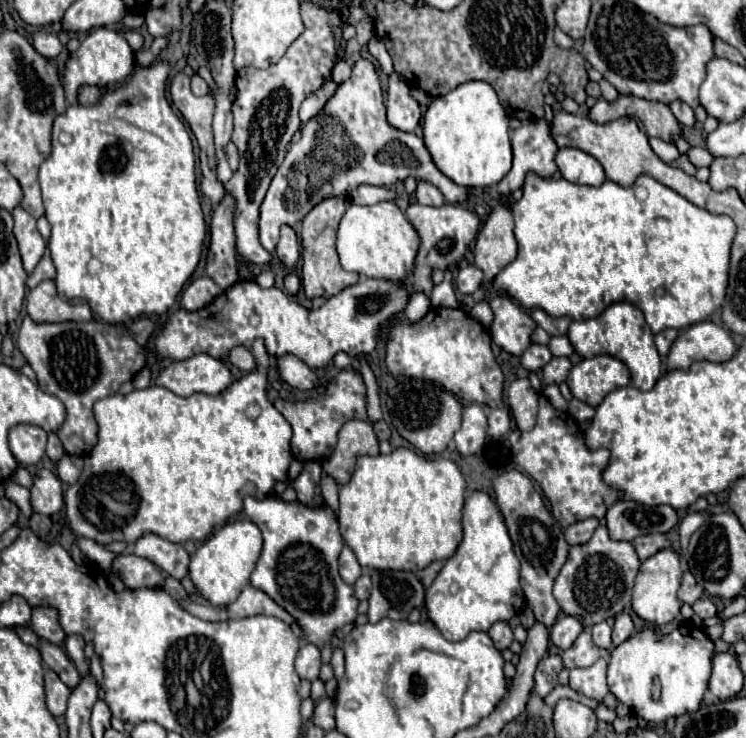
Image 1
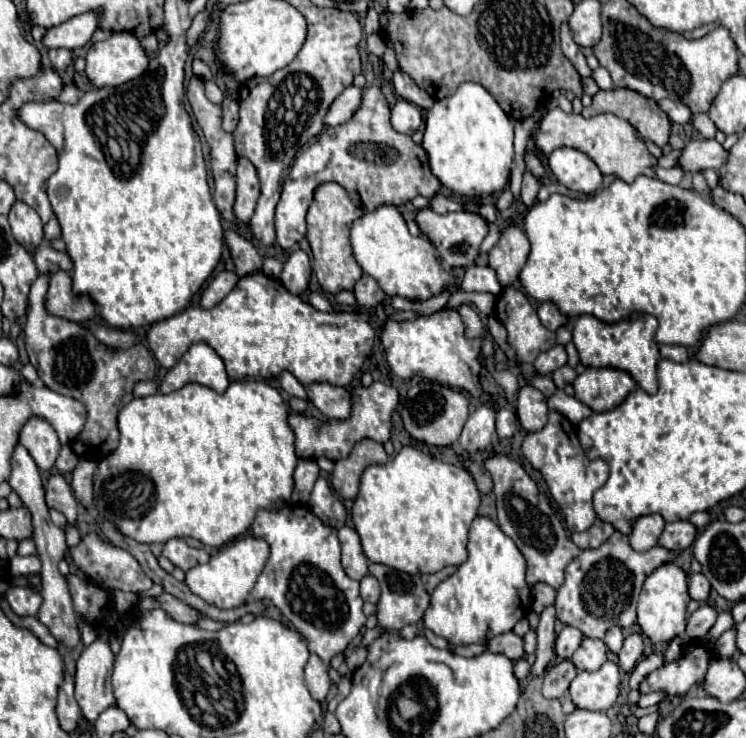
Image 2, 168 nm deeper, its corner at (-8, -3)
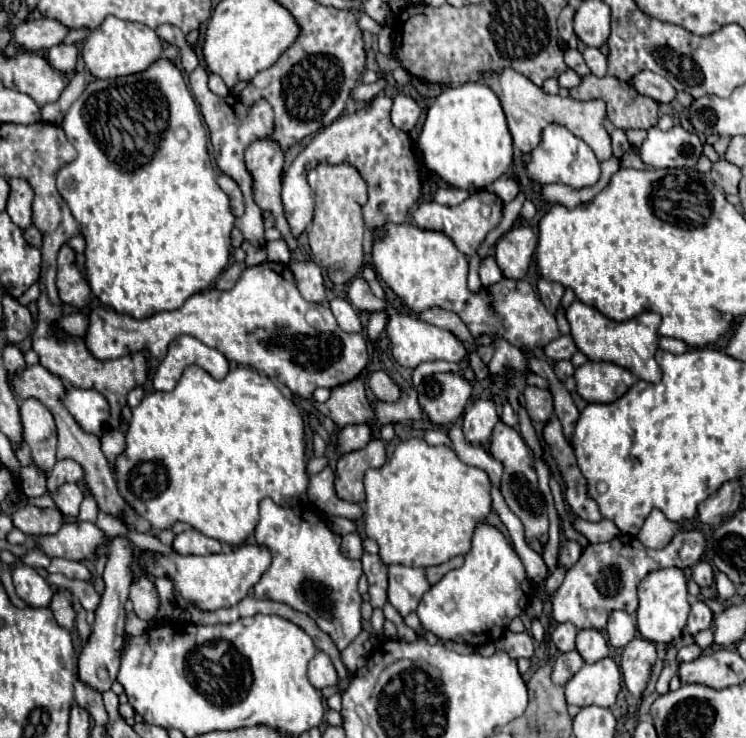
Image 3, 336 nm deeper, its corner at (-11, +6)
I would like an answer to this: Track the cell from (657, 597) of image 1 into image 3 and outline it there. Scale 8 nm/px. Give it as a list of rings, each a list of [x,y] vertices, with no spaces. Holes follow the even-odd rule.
[[[668,567],[668,569],[658,569],[648,573],[638,585],[638,599],[640,599],[640,605],[636,611],[636,619],[638,619],[636,625],[644,639],[654,643],[670,643],[682,635],[686,617],[690,611],[686,577],[682,569]]]

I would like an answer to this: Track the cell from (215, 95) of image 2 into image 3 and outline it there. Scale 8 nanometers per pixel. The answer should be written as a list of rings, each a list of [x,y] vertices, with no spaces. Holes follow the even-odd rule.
[[[210,73],[208,87],[210,87],[210,91],[212,91],[212,93],[216,93],[216,95],[220,95],[220,97],[228,97],[228,87],[226,87],[226,83],[222,81],[222,77],[220,77],[220,75]]]

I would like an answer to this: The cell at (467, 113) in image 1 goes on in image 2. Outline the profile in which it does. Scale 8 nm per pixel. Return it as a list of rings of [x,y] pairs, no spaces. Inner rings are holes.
[[[463,82],[453,96],[437,100],[427,112],[425,126],[427,128],[423,134],[423,148],[429,156],[431,172],[445,188],[465,198],[479,198],[483,194],[501,192],[505,188],[513,162],[513,120],[501,110],[495,98],[481,84]]]

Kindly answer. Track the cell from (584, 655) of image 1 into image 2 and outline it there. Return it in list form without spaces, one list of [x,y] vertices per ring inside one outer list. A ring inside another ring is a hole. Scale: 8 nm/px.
[[[583,638],[581,646],[575,650],[571,662],[577,666],[577,670],[599,670],[603,662],[607,660],[607,646],[603,640]]]

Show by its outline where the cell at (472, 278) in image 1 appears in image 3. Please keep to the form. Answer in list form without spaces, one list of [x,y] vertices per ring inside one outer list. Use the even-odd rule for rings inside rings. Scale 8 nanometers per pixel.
[[[484,257],[482,263],[480,263],[478,273],[480,273],[480,281],[482,281],[484,287],[490,287],[490,285],[494,285],[494,283],[498,283],[502,279],[502,271],[496,265],[494,257]]]

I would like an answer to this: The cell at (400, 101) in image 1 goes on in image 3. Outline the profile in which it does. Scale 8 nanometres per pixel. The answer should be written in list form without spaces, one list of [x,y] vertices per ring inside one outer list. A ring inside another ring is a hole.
[[[398,95],[392,105],[392,123],[402,131],[410,131],[416,125],[420,113],[422,111],[418,103],[410,95]]]

